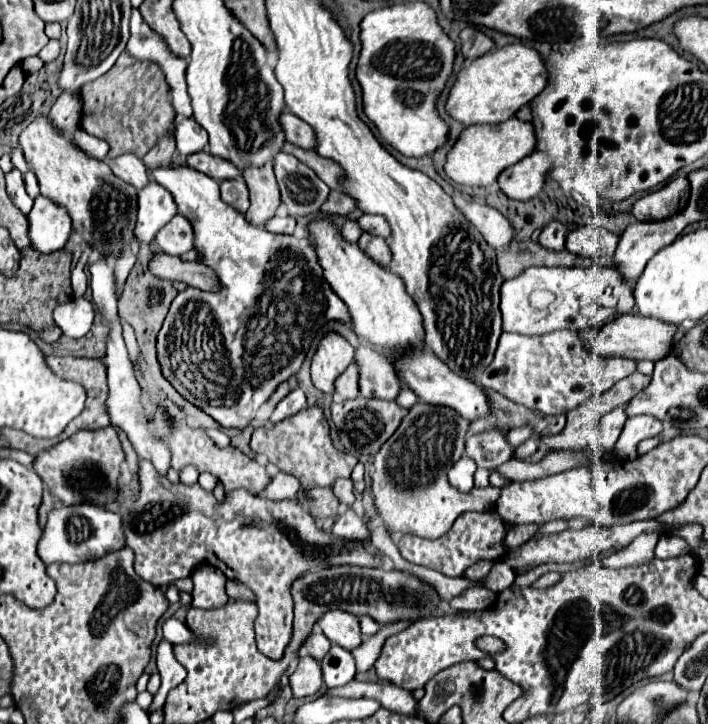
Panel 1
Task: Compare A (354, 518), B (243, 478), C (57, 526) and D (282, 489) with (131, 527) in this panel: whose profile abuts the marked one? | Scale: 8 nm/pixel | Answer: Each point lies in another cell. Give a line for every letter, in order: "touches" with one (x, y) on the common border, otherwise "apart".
A: touches (346, 538)
B: touches (245, 489)
C: touches (124, 532)
D: touches (278, 499)

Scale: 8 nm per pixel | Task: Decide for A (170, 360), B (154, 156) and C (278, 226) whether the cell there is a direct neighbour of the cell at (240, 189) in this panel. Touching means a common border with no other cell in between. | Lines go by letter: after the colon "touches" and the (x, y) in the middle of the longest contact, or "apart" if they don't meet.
A: touches (227, 203)
B: apart
C: apart

